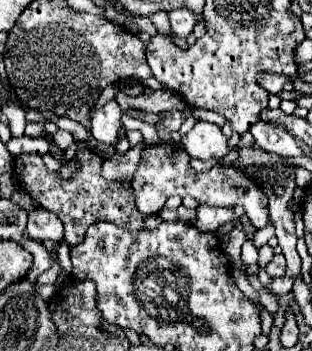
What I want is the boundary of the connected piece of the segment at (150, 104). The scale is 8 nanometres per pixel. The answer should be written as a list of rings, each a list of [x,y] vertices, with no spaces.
[[[149,90],[149,92],[144,92],[137,97],[130,97],[123,91],[119,91],[115,100],[122,111],[134,107],[155,114],[173,109],[183,110],[187,106],[179,96],[165,90]]]

